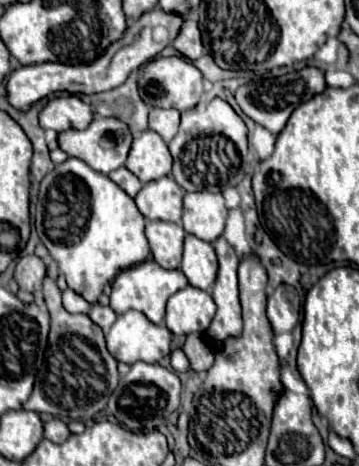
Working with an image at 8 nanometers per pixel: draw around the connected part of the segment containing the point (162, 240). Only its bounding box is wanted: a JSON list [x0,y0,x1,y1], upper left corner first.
[146,221,184,269]

